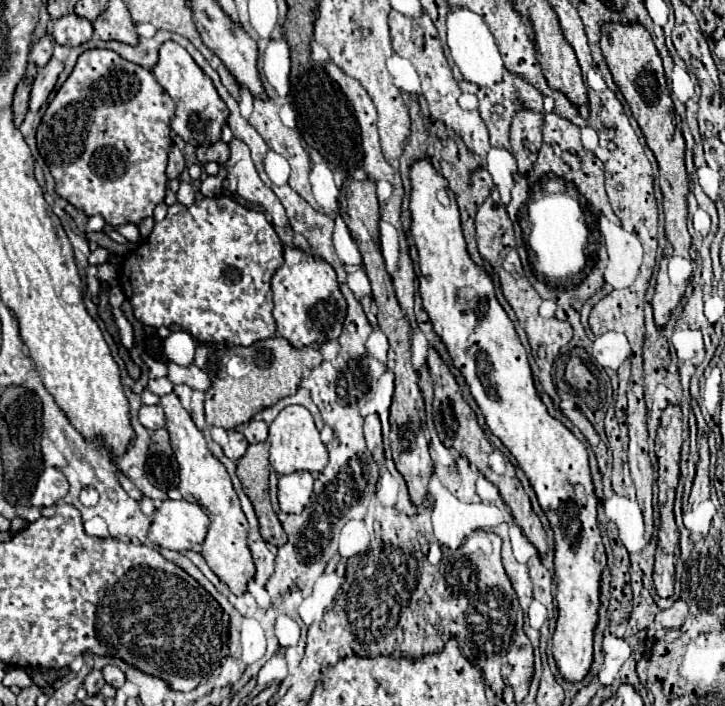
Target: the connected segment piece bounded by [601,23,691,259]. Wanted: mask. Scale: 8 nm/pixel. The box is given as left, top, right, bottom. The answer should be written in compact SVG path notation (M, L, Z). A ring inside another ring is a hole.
M639 23L605 25L603 35L601 35L601 51L605 55L605 61L613 75L615 85L619 87L625 101L629 103L629 109L631 109L635 121L639 123L649 149L653 151L653 155L659 163L659 183L661 183L661 191L663 191L665 235L667 235L665 259L671 259L673 255L681 255L681 257L689 259L691 235L687 231L689 183L687 183L687 171L685 171L685 159L683 159L685 157L685 139L681 135L681 121L675 115L675 107L673 107L673 101L667 91L661 57L657 55L651 35Z

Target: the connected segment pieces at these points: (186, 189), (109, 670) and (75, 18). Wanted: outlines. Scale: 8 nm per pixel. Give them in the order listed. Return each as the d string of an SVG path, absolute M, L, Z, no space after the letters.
M181 183L179 191L177 191L177 201L181 205L191 205L195 201L195 191L193 191L193 187L189 183Z
M107 665L103 669L103 677L105 677L105 683L111 685L111 687L115 687L115 689L123 687L123 683L125 683L125 675L121 673L119 667L113 667L113 665Z
M69 13L53 21L53 39L63 47L79 47L81 43L87 43L91 37L93 25L75 13Z

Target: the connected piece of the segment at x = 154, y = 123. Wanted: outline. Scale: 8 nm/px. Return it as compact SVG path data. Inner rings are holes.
M89 49L81 53L37 129L37 149L55 179L55 193L87 217L101 215L105 223L115 227L151 217L167 189L165 167L171 147L169 123L173 113L173 99L163 91L149 69L131 63L109 49Z

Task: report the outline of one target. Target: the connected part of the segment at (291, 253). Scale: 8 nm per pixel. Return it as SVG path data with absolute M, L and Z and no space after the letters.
M299 247L283 251L285 263L273 275L273 317L277 321L277 335L285 337L293 347L301 349L311 343L325 343L341 335L347 303L339 291L335 271L323 259L303 253Z

